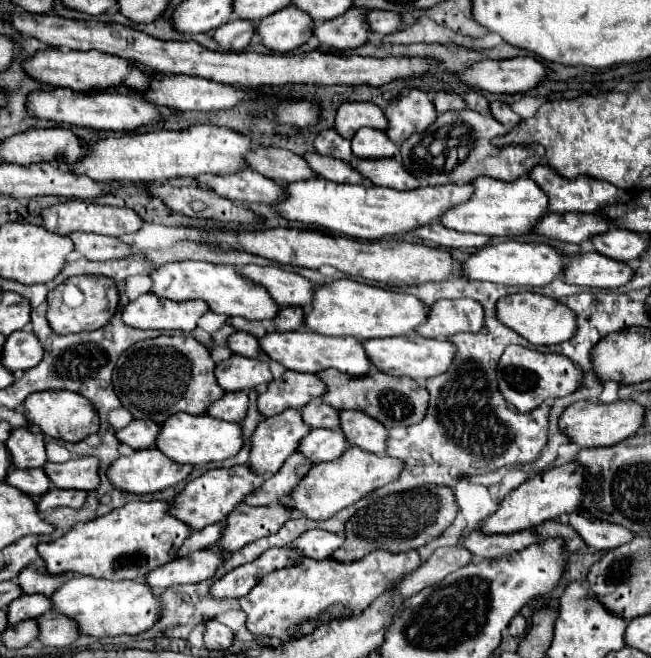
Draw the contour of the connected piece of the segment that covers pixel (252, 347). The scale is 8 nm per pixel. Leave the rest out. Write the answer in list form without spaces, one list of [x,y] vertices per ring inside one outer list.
[[[235,331],[233,335],[229,335],[227,345],[229,345],[231,353],[235,353],[235,355],[243,355],[243,357],[259,357],[261,355],[261,351],[257,347],[257,339],[243,331]]]

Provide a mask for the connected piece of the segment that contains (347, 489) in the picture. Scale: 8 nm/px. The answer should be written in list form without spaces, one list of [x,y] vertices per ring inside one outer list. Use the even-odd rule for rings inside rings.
[[[349,447],[337,461],[329,463],[315,463],[309,473],[291,489],[285,507],[291,511],[303,513],[307,519],[329,519],[337,511],[357,503],[361,497],[371,493],[373,489],[379,489],[387,485],[389,481],[395,481],[401,473],[401,461],[387,457],[387,455],[375,455],[367,453],[357,447]]]

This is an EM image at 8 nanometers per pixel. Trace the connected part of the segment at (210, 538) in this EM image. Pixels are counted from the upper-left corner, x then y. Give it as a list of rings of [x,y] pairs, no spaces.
[[[213,523],[201,531],[191,531],[191,535],[185,539],[185,545],[181,545],[181,549],[177,551],[177,557],[187,557],[193,551],[211,547],[213,543],[219,541],[217,537],[221,537],[221,529],[223,529],[223,523]]]

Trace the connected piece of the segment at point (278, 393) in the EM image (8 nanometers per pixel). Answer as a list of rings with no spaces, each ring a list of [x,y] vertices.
[[[285,371],[267,385],[265,393],[259,393],[257,409],[263,417],[273,417],[285,409],[299,409],[309,401],[323,397],[323,393],[325,385],[317,375]]]

